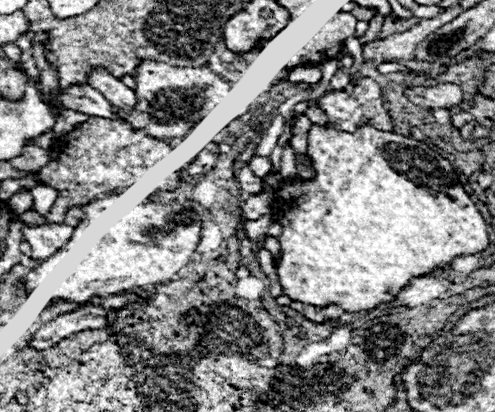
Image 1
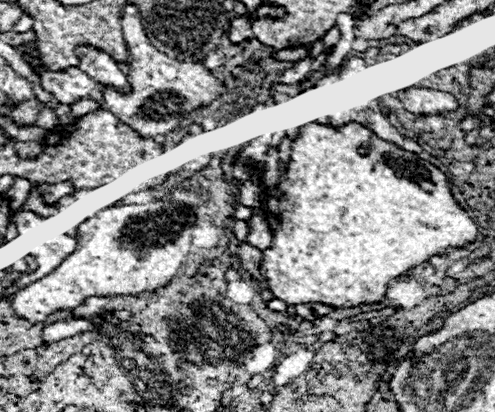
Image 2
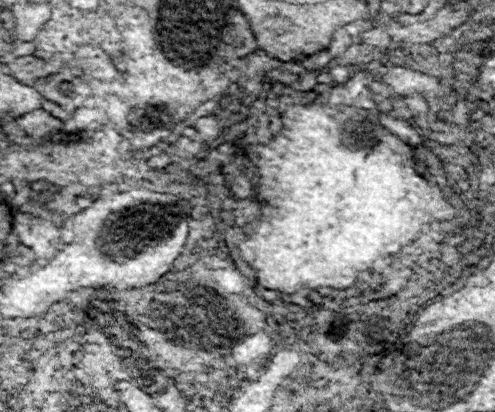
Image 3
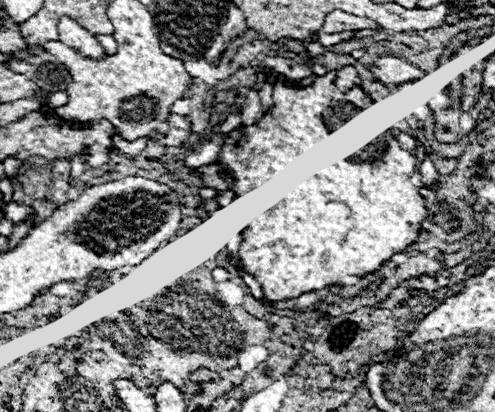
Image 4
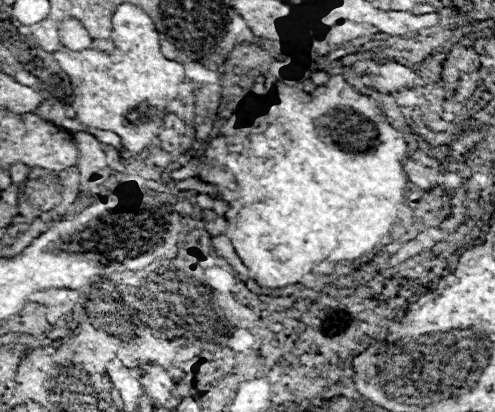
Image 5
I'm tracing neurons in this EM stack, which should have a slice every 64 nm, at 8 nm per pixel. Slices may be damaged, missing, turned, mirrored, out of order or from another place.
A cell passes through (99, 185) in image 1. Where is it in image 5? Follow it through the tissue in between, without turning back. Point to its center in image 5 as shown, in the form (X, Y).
(39, 144)

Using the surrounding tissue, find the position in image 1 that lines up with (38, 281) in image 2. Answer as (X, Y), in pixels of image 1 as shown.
(29, 268)

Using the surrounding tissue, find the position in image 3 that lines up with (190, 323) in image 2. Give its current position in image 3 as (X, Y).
(185, 312)

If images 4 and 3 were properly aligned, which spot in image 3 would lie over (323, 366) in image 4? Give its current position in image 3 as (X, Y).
(317, 356)

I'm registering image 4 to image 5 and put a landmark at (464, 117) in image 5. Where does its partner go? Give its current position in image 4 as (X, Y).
(470, 128)

